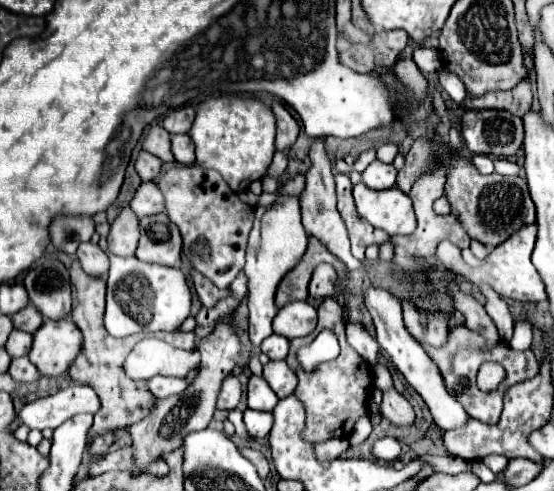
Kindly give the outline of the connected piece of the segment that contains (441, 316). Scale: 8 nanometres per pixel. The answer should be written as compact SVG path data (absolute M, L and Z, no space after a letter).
M403 301L403 319L407 329L413 333L415 339L425 341L433 347L439 347L447 339L447 323L449 323L449 313L443 311L419 311L413 303Z

